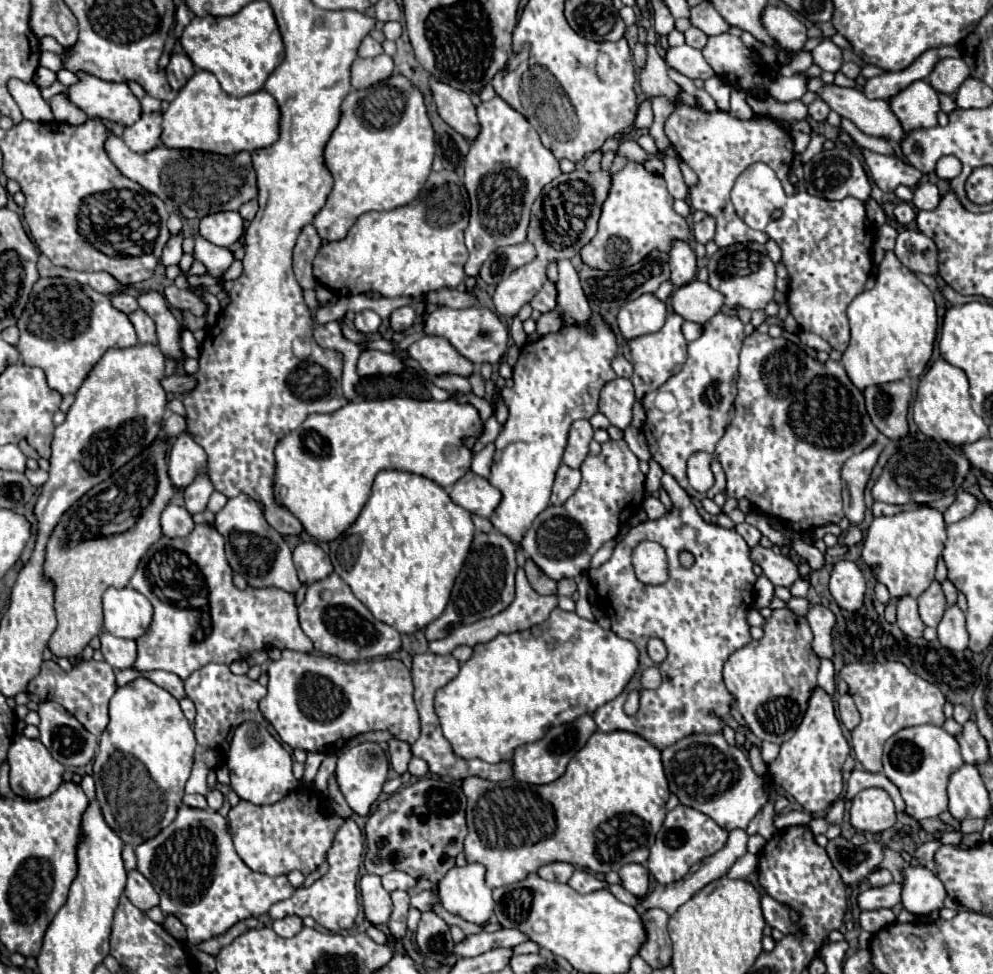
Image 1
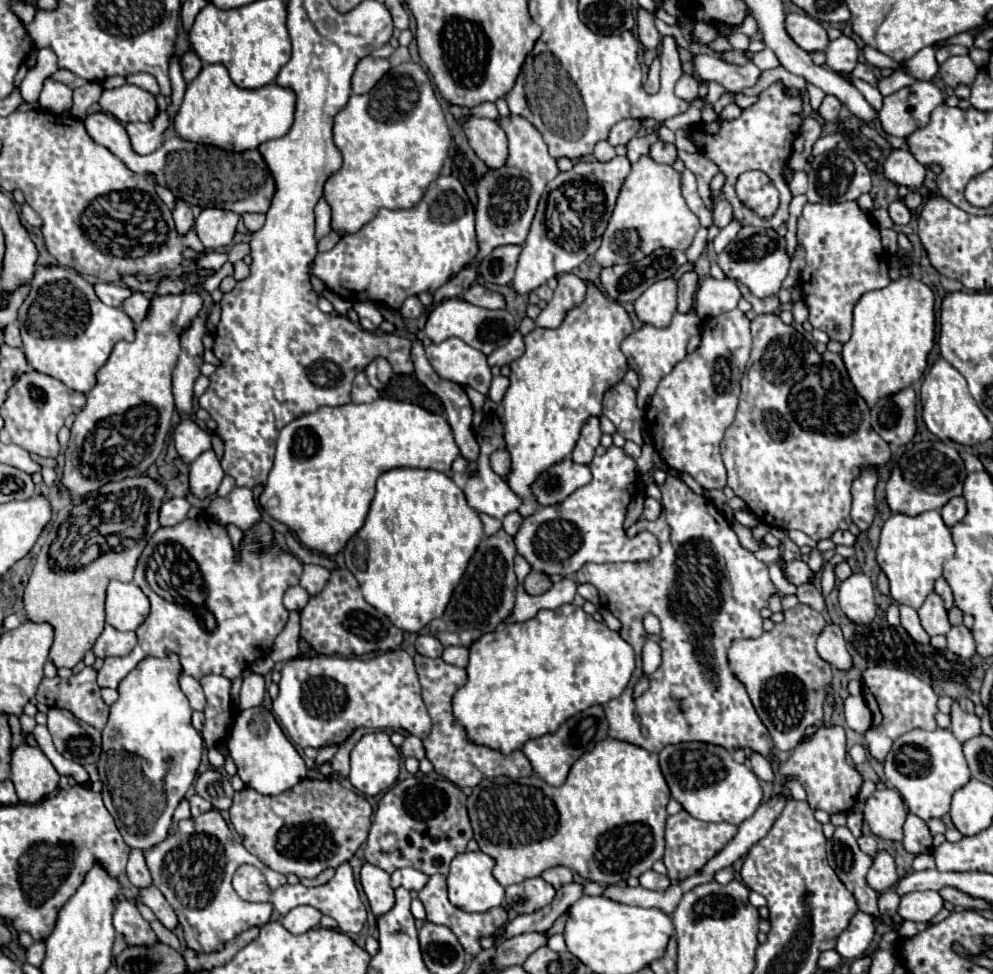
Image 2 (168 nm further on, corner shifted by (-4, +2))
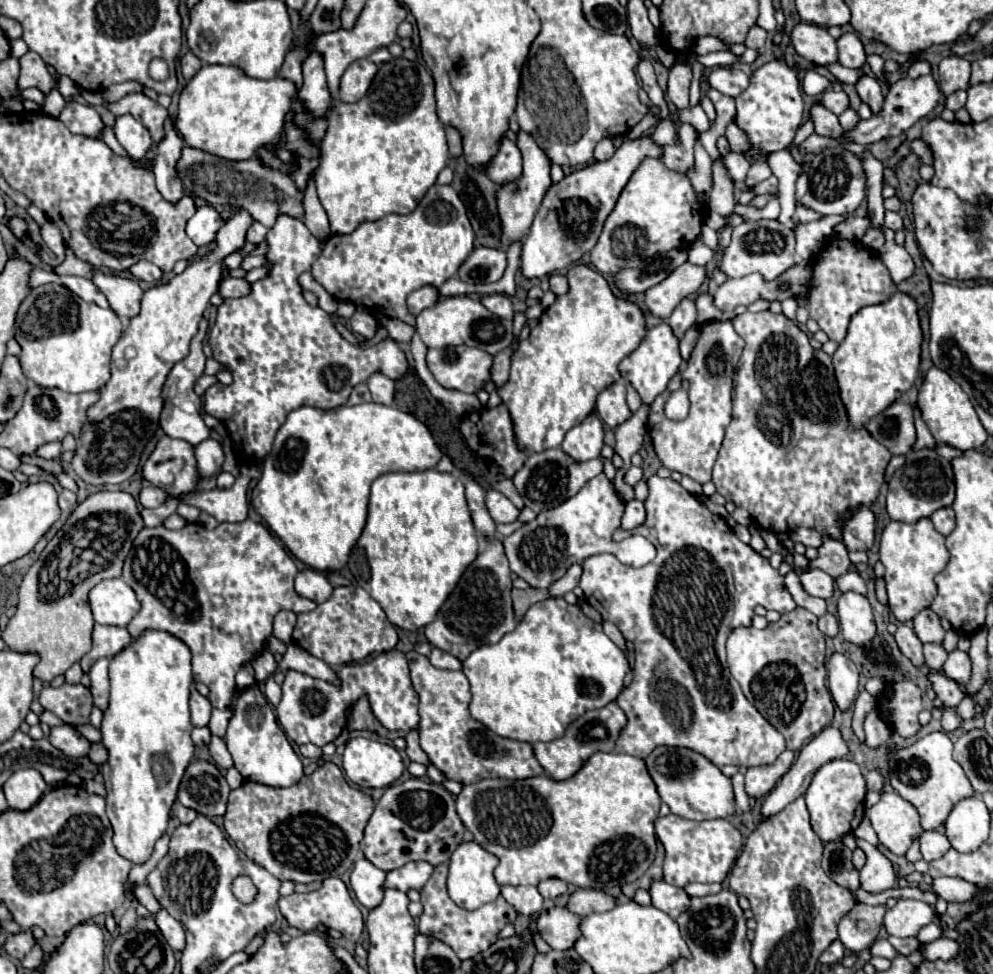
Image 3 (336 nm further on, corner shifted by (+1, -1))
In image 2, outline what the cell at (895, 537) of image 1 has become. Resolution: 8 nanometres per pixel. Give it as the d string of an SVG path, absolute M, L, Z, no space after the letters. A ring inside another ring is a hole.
M937 510L923 512L915 518L905 514L893 514L881 528L877 562L891 582L891 598L897 604L905 604L917 610L923 600L933 592L933 584L941 576L943 562L953 554L955 546L951 540L951 532Z

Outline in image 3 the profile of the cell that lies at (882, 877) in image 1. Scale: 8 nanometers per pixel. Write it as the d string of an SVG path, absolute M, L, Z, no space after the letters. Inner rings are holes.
M858 839L858 847L866 853L866 865L860 869L862 889L870 893L880 893L896 885L896 873L890 859L874 845Z

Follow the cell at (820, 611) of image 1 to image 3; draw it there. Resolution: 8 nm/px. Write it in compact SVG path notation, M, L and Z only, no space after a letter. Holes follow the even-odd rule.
M832 653L826 661L828 669L828 687L836 707L846 711L858 693L858 669L842 653Z

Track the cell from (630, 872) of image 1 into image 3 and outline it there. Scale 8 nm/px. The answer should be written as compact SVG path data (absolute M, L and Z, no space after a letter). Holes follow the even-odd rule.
M664 879L652 881L648 893L652 897L652 905L670 917L678 917L690 905L690 897L684 893L684 889L668 885Z

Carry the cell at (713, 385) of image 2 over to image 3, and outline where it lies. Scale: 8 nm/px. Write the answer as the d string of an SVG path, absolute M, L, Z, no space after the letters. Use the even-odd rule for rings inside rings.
M710 321L700 329L700 337L690 355L688 367L678 371L664 393L660 393L650 405L648 413L648 433L652 437L656 455L664 467L670 471L678 471L682 475L692 477L698 483L712 481L712 467L718 457L720 443L724 439L724 429L732 417L732 379L734 379L734 343L738 343L740 335L734 331L730 321ZM682 381L688 381L688 397L690 397L690 413L684 421L670 421L664 415L666 399L672 391L680 387Z

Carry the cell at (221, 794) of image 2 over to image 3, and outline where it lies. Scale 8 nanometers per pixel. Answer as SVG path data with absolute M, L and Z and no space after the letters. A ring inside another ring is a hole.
M192 761L182 777L180 791L178 791L178 801L184 807L196 809L200 815L214 817L214 815L224 815L226 813L226 803L228 803L228 793L230 787L224 779L224 775L218 771L218 767L210 761Z

